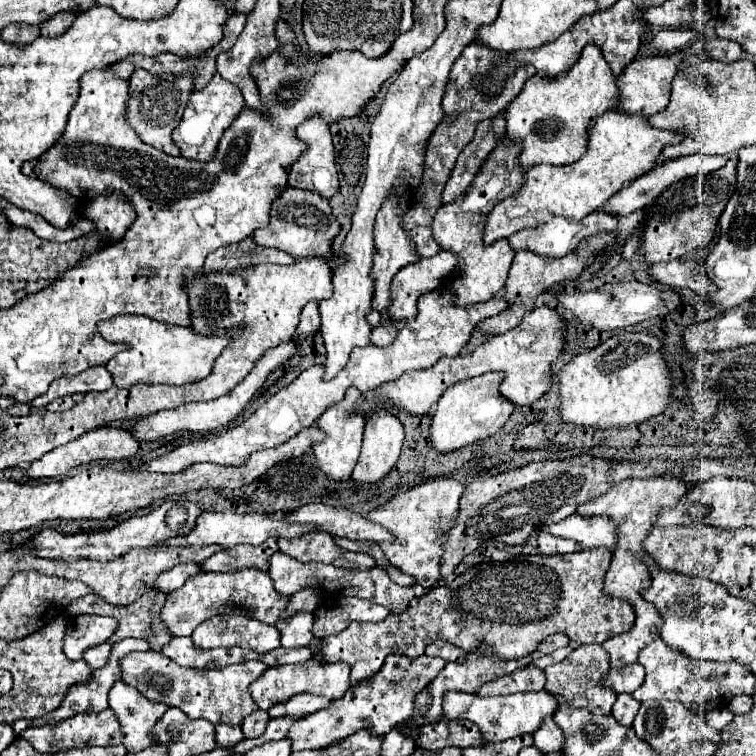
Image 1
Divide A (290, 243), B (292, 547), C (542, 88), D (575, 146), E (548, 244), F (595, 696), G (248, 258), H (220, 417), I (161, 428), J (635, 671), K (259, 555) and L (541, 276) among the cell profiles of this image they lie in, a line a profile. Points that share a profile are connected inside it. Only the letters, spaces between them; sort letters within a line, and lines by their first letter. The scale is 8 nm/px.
A
B
C D
E
F
G
H I
J
K
L

